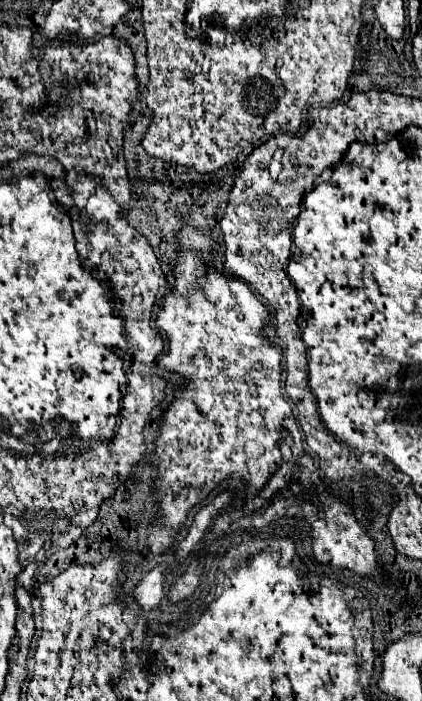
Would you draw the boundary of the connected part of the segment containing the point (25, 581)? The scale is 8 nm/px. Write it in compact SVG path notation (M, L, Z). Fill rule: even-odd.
M27 565L27 567L23 567L23 571L17 575L17 583L19 585L23 585L25 587L25 591L27 593L31 593L33 595L33 591L35 591L35 571L37 571L37 565Z

